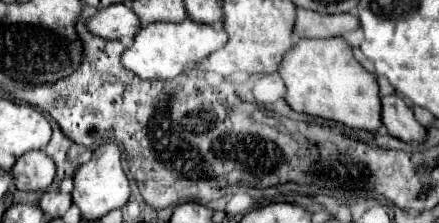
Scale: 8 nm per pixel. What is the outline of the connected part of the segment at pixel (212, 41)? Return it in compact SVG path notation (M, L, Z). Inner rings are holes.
M185 20L181 24L171 22L155 22L143 24L139 34L135 36L133 44L123 52L123 64L127 70L135 72L143 80L169 80L185 72L189 66L201 62L213 50L225 46L227 36L221 24L199 24L193 20Z

